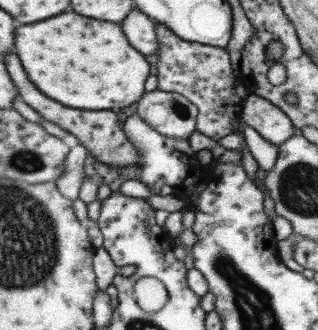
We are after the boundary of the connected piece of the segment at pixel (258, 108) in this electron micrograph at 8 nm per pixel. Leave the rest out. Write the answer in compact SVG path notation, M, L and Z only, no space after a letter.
M255 94L244 98L241 123L251 126L265 140L277 145L298 133L293 121L283 110Z

